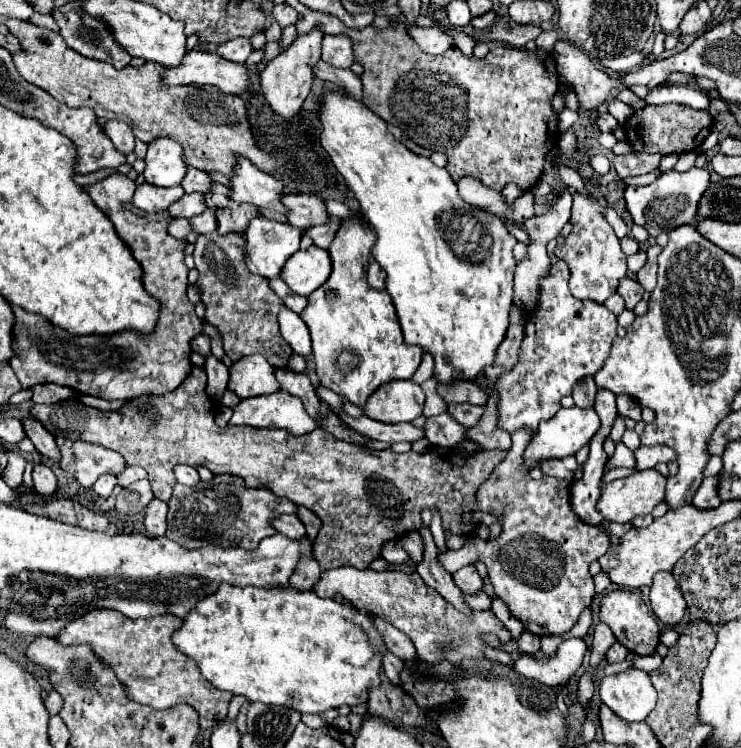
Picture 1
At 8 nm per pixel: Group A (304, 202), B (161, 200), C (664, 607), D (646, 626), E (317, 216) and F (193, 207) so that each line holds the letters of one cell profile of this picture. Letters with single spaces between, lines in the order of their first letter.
A E
B
C
D
F

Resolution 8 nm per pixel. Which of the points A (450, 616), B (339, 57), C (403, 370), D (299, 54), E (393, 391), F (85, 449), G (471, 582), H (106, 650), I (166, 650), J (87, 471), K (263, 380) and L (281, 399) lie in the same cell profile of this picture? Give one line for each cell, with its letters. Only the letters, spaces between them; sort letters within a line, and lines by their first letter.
A
B
C
D
E
F J
G
H I
K
L

